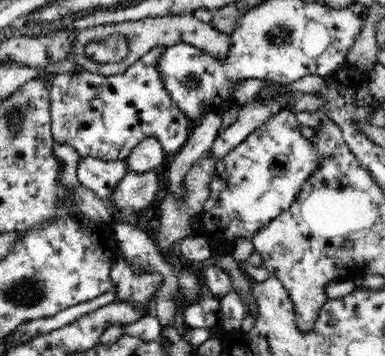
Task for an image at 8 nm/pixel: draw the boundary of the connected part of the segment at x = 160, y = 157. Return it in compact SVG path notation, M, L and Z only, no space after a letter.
M147 137L123 161L127 173L147 173L147 171L163 169L169 163L169 155L155 137Z

